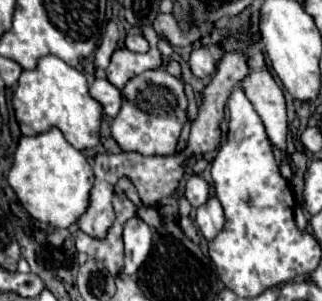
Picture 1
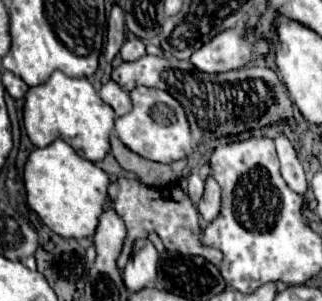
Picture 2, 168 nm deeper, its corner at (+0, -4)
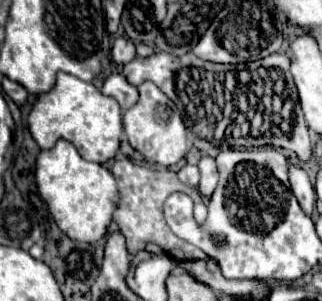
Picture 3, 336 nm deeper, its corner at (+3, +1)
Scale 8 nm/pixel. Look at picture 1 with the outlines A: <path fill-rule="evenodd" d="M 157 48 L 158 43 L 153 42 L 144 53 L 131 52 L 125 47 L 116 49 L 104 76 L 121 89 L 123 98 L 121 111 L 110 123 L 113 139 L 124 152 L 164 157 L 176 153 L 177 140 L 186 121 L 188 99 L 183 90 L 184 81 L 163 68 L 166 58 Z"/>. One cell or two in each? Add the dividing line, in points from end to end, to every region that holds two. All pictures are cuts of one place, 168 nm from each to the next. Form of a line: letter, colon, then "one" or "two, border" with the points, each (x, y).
A: two, border (162, 68), (146, 69), (141, 73), (133, 75), (121, 89)

